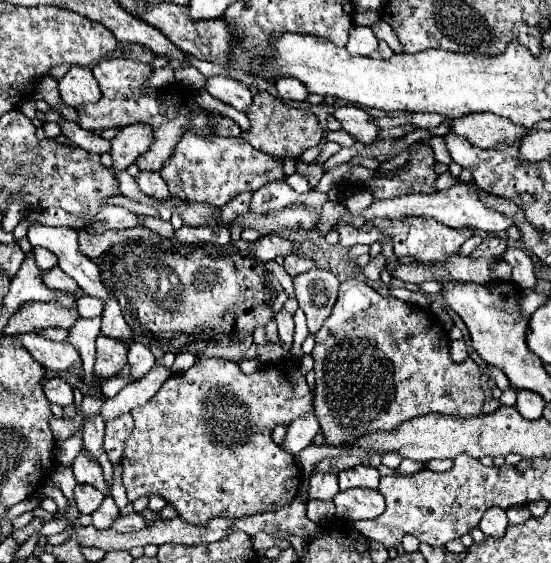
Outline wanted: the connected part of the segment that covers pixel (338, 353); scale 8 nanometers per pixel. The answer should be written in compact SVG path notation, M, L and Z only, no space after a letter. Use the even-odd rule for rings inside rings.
M345 280L339 286L339 298L335 302L335 308L333 308L331 316L323 322L321 330L315 334L315 348L313 348L311 356L315 360L315 378L317 378L315 414L317 414L317 420L321 424L323 434L325 434L325 440L331 446L341 446L341 444L353 442L355 438L359 438L363 434L369 434L373 430L393 430L403 420L411 420L415 416L423 416L423 414L429 414L429 412L451 414L451 416L461 416L463 418L463 416L479 416L481 410L483 410L485 394L483 394L483 388L481 388L481 370L471 358L467 358L465 362L459 362L459 364L449 358L449 334L447 334L443 322L431 310L427 310L423 306L409 304L409 302L403 302L403 300L393 298L393 296L383 298L377 290L373 290L369 284L359 282L359 280Z

